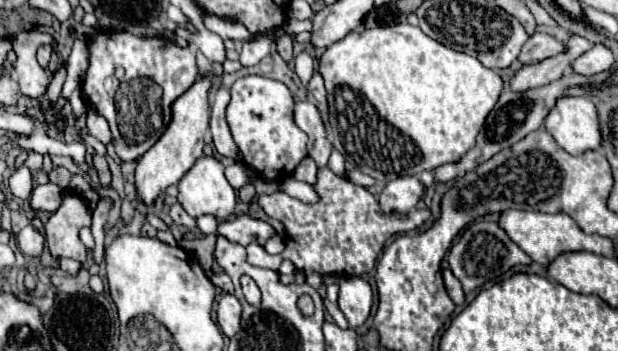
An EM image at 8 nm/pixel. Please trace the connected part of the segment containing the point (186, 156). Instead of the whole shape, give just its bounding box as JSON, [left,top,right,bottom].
[136,74,212,204]

